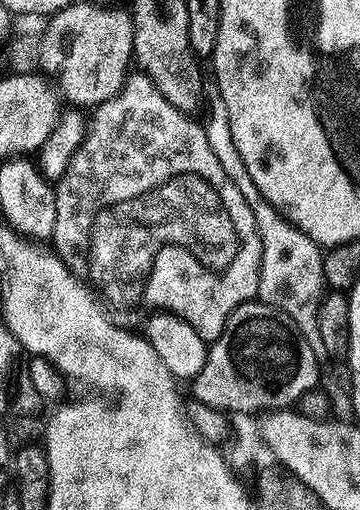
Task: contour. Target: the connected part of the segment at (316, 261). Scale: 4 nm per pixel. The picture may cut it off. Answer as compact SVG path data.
M224 104L217 105L209 112L209 121L203 127L207 134L207 142L211 142L211 150L215 150L215 158L219 158L219 166L223 166L223 174L235 182L235 190L247 198L247 206L251 206L251 214L255 214L257 229L260 230L261 268L257 287L258 299L276 311L287 315L299 326L300 332L309 342L313 352L319 358L326 357L328 352L323 346L319 329L318 310L325 292L325 275L323 274L324 256L322 247L309 236L298 230L267 198L258 190L245 163L243 154L239 154L239 146L235 146L235 138L231 134L231 122Z

